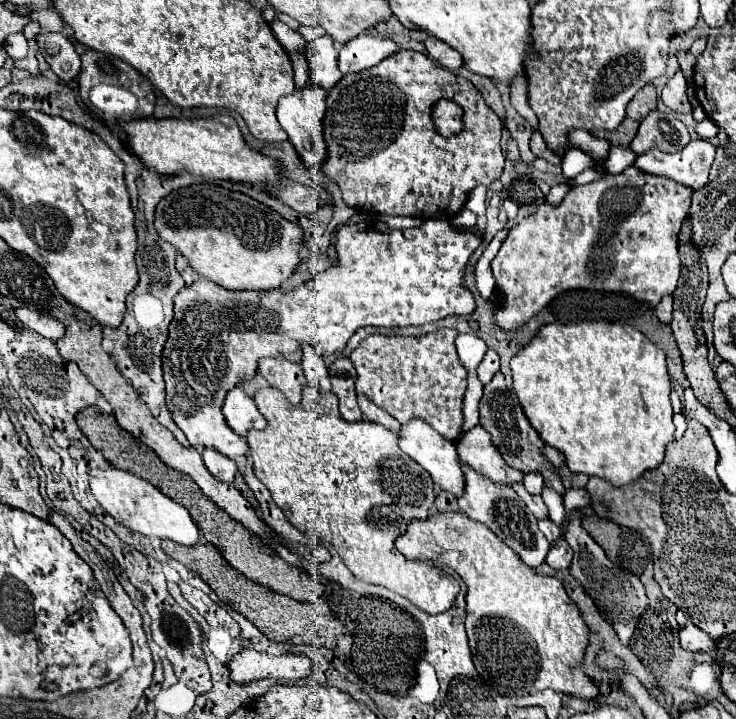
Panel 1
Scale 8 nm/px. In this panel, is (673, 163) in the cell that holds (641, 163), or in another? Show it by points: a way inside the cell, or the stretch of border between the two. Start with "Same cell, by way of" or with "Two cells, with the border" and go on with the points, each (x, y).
Same cell, by way of (651, 167)

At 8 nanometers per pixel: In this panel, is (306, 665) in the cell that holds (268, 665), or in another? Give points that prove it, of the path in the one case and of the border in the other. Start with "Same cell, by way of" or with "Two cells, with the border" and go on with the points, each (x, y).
Same cell, by way of (289, 662)

